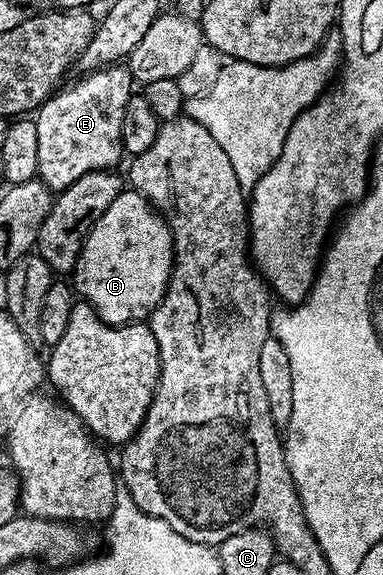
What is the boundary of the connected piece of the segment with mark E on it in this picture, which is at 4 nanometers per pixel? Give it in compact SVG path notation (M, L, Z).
M109 66L97 68L79 77L77 84L69 88L61 87L52 92L48 99L34 112L34 119L38 126L38 179L53 190L69 188L82 174L102 172L117 167L120 156L125 155L122 142L122 114L126 110L126 102L134 94L132 73L124 66Z

